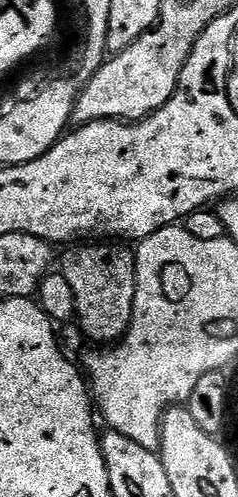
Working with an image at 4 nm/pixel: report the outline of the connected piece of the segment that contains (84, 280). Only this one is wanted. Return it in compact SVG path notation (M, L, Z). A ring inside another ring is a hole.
M81 242L69 246L59 256L59 271L65 275L75 294L76 323L81 323L85 336L97 346L116 345L129 328L131 314L139 307L137 303L137 258L132 247L121 242Z

